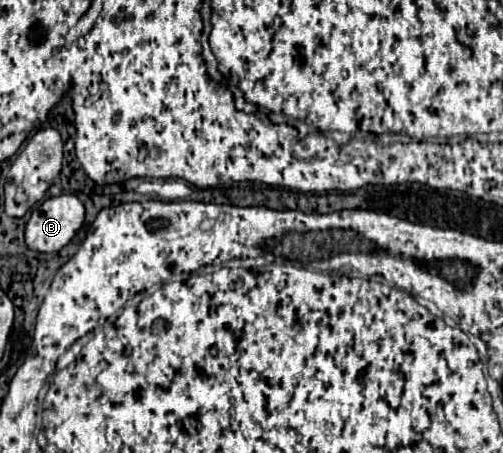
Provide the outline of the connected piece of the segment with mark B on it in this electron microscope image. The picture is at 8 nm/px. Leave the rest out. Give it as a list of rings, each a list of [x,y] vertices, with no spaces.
[[[73,194],[43,200],[25,226],[25,242],[37,252],[59,252],[83,226],[85,208]]]

